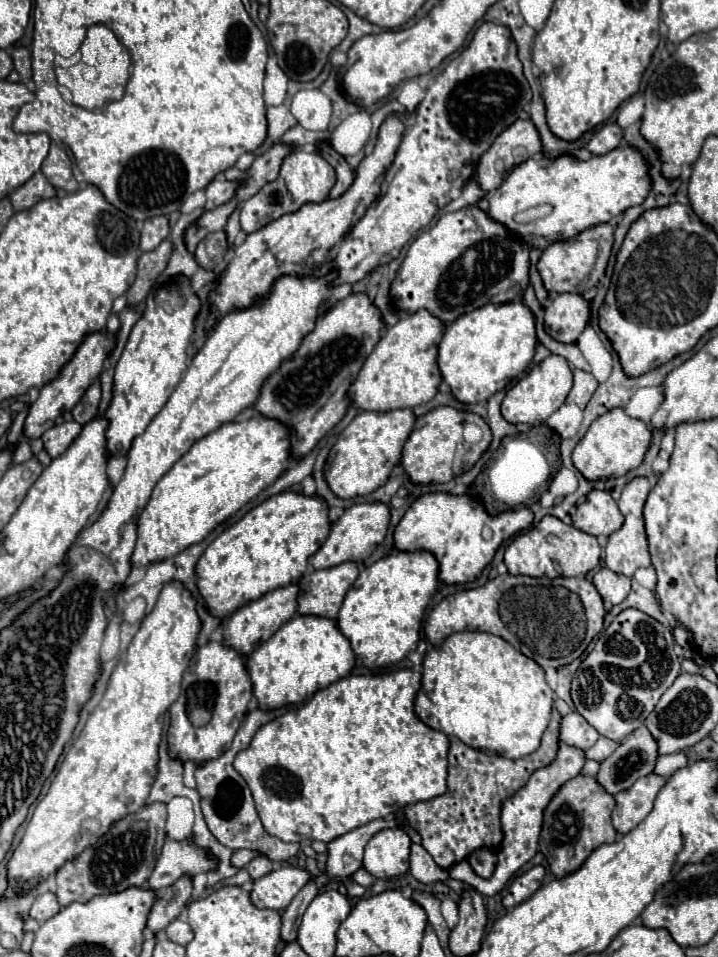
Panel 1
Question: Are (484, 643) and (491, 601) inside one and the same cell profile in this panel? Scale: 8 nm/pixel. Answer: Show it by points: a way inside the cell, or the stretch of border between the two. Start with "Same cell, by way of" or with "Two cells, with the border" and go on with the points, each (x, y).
Two cells, with the border (431, 645), (441, 644), (447, 636), (457, 632), (468, 630), (488, 632), (496, 637), (503, 638), (513, 648), (519, 650), (521, 654), (536, 662)

